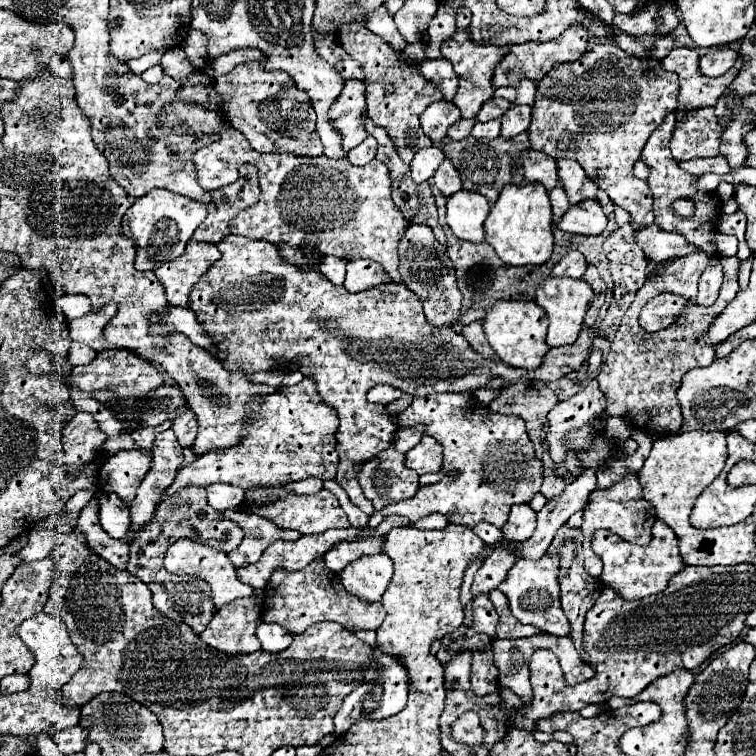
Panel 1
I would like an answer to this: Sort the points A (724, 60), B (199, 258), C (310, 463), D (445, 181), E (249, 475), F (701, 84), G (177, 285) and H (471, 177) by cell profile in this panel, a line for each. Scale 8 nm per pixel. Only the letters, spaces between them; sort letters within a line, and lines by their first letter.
A
B G
C E
D
F
H

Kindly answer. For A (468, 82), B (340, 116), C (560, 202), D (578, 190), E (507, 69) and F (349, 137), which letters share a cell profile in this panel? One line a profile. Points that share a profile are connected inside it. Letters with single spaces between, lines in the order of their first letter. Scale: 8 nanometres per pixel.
A
B F
C
D
E

